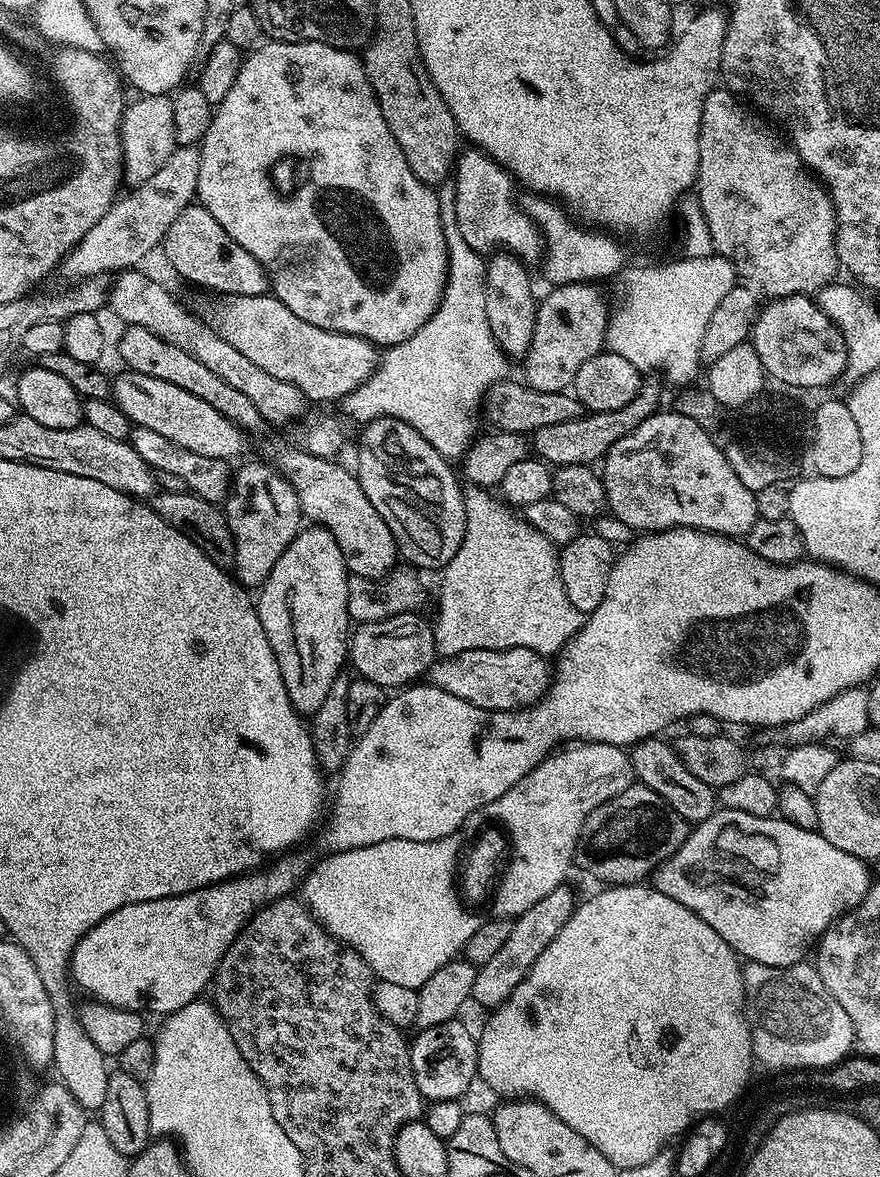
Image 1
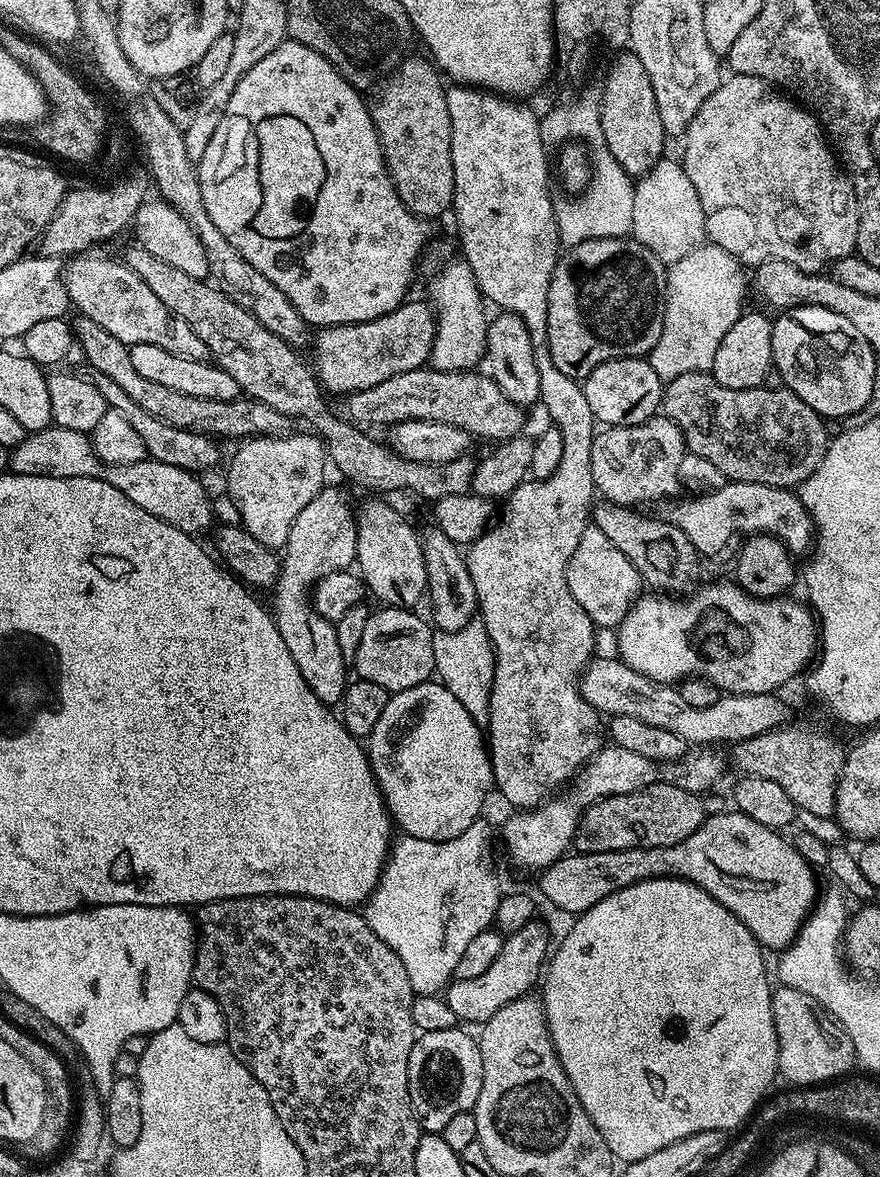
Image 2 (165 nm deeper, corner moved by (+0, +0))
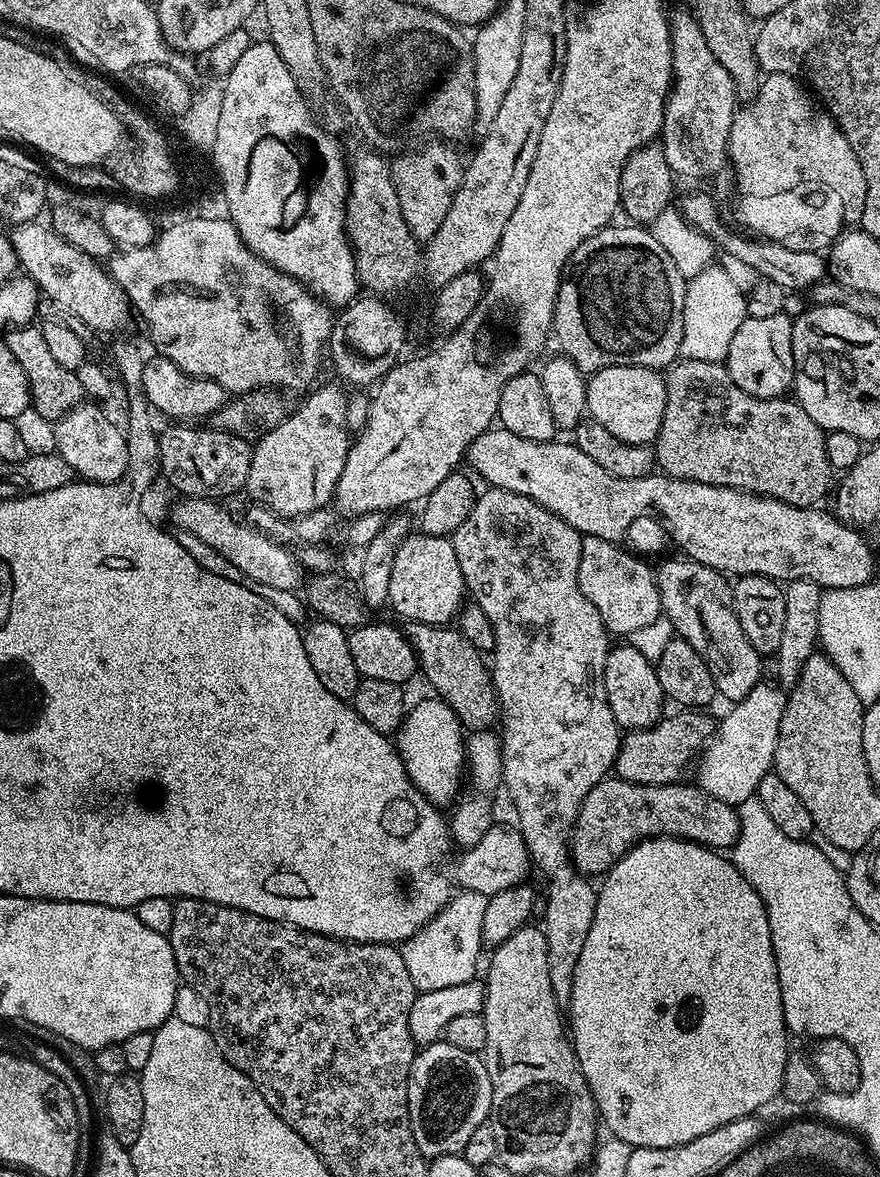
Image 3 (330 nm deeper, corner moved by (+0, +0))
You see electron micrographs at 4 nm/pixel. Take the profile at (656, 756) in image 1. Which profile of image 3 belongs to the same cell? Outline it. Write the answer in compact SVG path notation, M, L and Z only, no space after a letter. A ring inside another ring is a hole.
M620 642L609 647L606 666L604 667L604 685L606 698L610 702L610 714L614 714L614 722L621 730L635 730L654 726L662 718L660 707L666 704L662 686L658 682L656 665L647 660L636 648L631 648L628 642Z

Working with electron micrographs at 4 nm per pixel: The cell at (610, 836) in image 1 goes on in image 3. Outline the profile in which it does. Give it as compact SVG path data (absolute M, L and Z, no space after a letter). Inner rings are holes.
M605 778L586 794L580 803L576 825L572 828L572 862L581 874L592 872L607 873L634 845L650 840L653 836L673 836L675 840L689 840L701 844L703 848L731 850L740 833L740 823L735 807L719 801L697 786L695 783L684 784L635 784L619 778Z

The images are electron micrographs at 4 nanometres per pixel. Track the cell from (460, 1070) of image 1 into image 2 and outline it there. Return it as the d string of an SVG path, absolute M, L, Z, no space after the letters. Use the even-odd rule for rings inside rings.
M463 1027L446 1030L430 1030L417 1035L414 1046L410 1050L410 1066L408 1067L408 1085L410 1086L410 1102L416 1111L421 1129L428 1134L443 1133L444 1127L463 1112L471 1112L478 1102L478 1094L482 1094L482 1054L477 1037L463 1032Z

